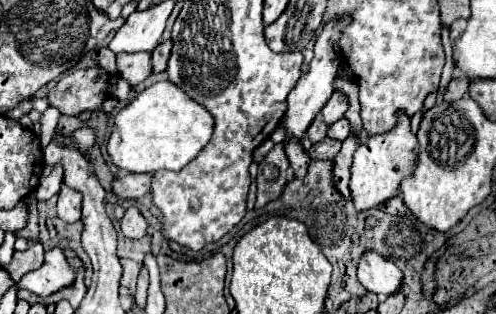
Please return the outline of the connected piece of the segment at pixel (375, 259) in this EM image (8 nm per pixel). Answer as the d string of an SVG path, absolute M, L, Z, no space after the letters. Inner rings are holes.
M365 251L361 255L357 277L367 291L377 295L391 295L399 291L403 279L397 265L383 259L383 255L377 255L377 251Z

